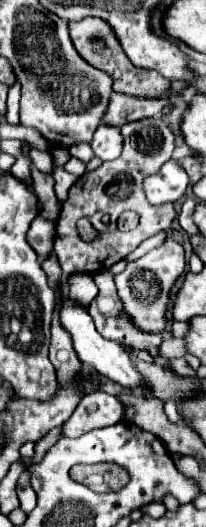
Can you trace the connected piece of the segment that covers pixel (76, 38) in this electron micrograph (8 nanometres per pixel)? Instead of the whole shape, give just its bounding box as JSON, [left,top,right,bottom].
[69,17,187,135]

